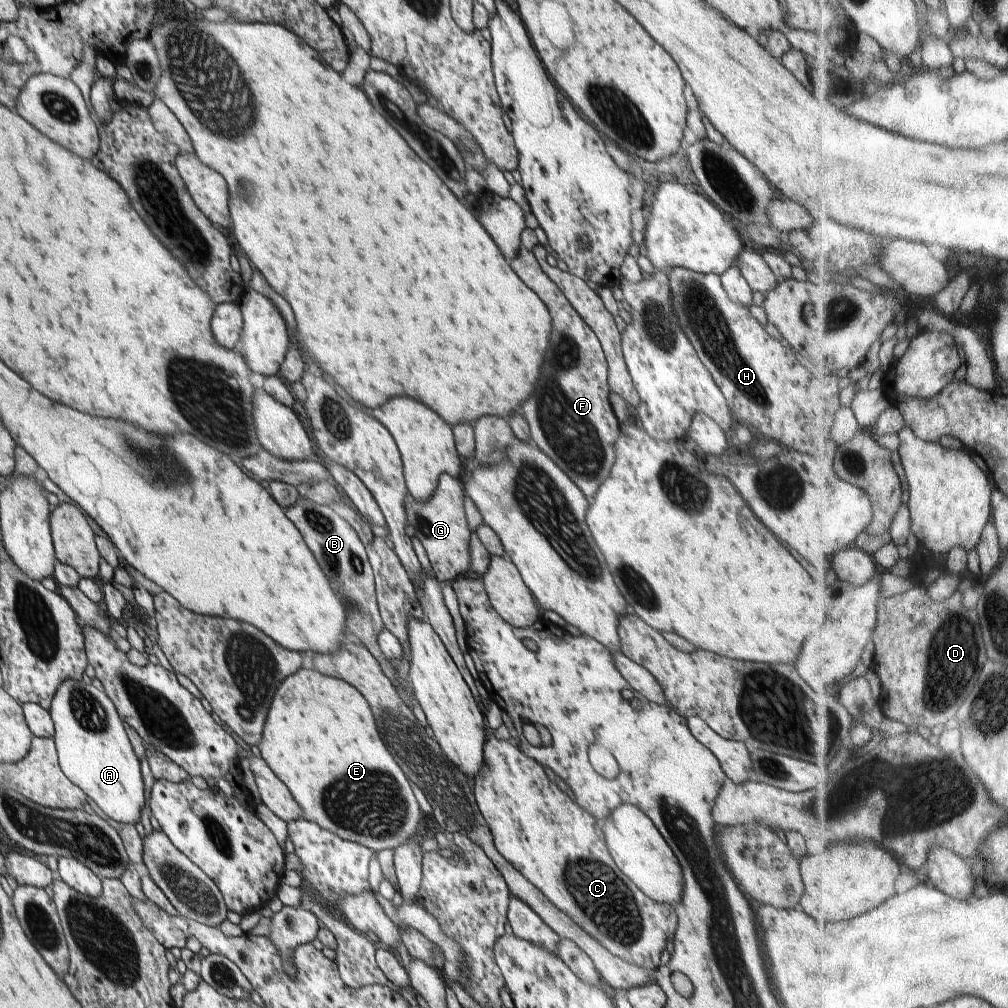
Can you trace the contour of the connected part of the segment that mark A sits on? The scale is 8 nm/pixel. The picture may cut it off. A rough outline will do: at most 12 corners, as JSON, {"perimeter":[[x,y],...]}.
{"perimeter":[[96,681],[49,713],[62,772],[112,820],[140,821],[140,761]]}

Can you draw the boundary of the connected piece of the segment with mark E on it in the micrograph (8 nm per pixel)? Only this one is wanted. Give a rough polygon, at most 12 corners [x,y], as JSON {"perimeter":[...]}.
{"perimeter":[[345,680],[277,688],[258,745],[303,818],[372,852],[424,813]]}

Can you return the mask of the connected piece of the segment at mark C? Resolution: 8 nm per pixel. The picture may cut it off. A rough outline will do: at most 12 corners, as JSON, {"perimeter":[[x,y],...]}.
{"perimeter":[[488,730],[474,794],[498,852],[654,972],[678,926],[602,824]]}

